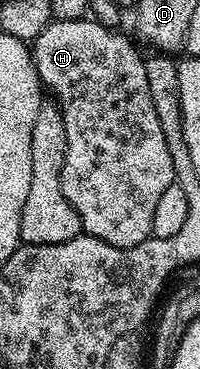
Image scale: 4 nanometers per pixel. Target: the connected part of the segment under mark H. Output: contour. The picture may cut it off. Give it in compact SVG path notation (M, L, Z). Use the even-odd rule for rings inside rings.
M92 18L84 20L53 20L32 41L31 51L33 65L37 71L37 77L41 79L46 89L53 91L52 99L63 114L63 126L67 130L67 154L63 162L63 194L67 194L67 202L79 214L82 229L88 235L99 238L111 246L130 248L139 246L139 242L150 239L153 235L151 222L155 215L155 206L167 190L167 186L174 184L173 167L171 166L171 154L167 150L167 141L163 138L163 130L159 126L159 117L155 115L155 105L151 102L151 89L147 87L147 70L145 69L145 56L137 53L137 48L124 36L124 31L104 28L99 21Z

